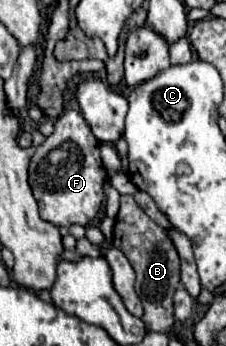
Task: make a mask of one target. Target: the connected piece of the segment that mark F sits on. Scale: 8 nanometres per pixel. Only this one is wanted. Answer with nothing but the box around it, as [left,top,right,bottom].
[28,109,106,227]

